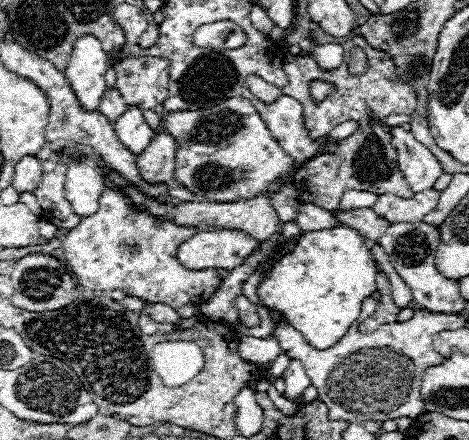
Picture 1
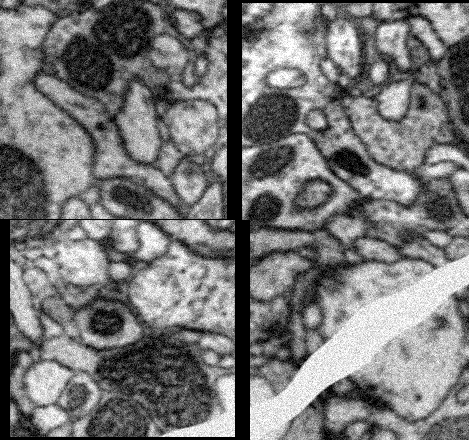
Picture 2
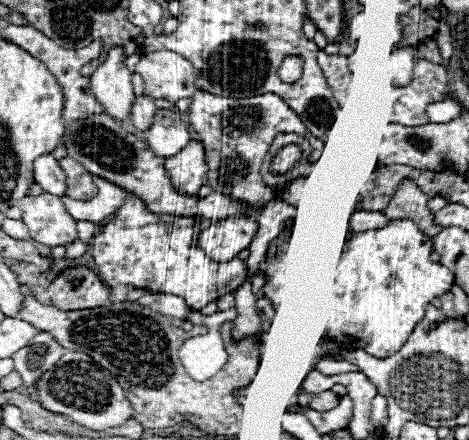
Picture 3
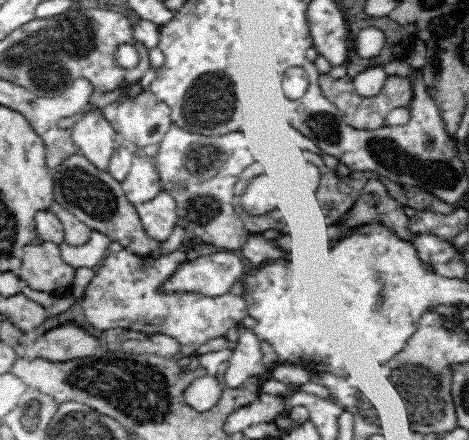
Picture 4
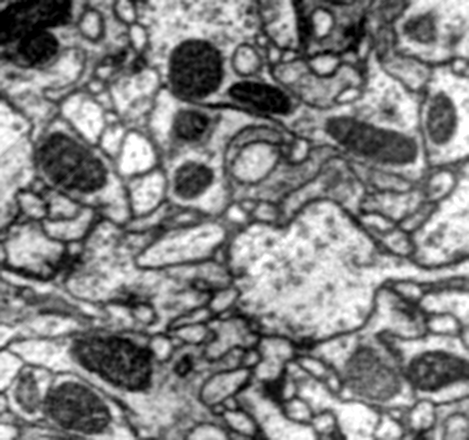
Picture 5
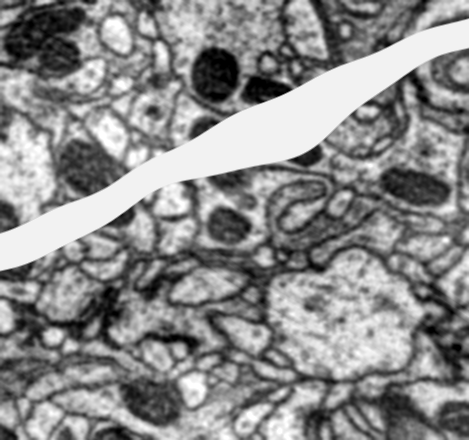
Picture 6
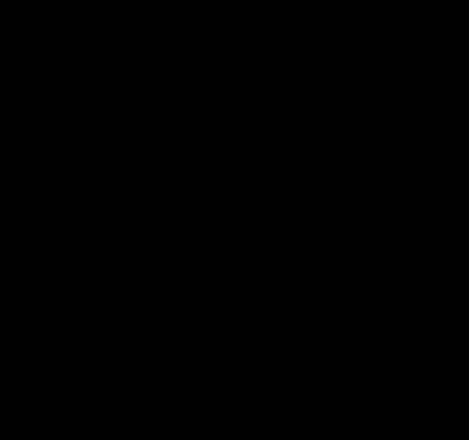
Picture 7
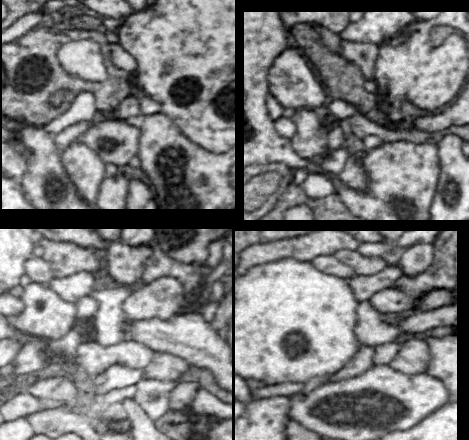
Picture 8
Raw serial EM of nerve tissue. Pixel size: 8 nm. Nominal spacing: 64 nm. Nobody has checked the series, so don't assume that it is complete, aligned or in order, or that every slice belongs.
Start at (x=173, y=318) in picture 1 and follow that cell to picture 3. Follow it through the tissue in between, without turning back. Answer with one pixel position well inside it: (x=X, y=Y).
(x=170, y=305)

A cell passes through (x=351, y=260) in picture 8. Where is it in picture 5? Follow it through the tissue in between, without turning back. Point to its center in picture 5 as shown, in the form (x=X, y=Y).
(x=398, y=206)

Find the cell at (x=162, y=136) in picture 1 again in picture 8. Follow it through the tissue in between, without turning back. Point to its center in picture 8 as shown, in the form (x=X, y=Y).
(x=126, y=263)

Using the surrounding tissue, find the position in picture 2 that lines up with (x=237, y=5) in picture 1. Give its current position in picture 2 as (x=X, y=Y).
(x=306, y=51)

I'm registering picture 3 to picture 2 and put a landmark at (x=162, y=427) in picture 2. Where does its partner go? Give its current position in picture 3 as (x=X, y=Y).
(x=126, y=390)

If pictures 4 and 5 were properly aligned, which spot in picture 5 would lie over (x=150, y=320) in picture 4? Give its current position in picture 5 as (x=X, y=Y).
(x=134, y=291)

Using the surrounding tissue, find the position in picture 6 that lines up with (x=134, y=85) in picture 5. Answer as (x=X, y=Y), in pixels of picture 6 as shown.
(x=158, y=95)

